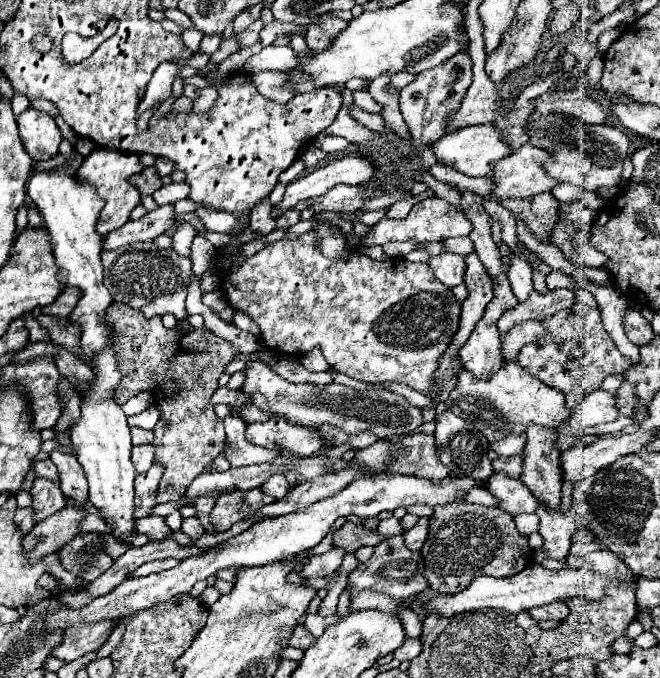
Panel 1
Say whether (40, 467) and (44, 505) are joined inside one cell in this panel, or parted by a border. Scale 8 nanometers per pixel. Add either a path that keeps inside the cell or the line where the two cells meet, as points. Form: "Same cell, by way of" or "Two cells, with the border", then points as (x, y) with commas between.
Two cells, with the border (36, 478), (45, 478), (59, 484)

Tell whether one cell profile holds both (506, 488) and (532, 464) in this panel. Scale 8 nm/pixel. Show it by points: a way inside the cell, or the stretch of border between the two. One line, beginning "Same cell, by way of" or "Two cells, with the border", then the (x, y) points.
Two cells, with the border (518, 480), (521, 481), (521, 483), (524, 483), (529, 488), (529, 491), (531, 491), (531, 493), (533, 493), (533, 495), (541, 503)

